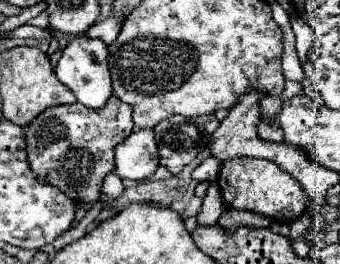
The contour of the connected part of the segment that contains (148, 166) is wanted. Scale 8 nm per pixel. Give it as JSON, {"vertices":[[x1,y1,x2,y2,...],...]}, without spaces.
{"vertices":[[153,128,135,130,115,148,115,174,119,178,145,180,159,166,159,152]]}

